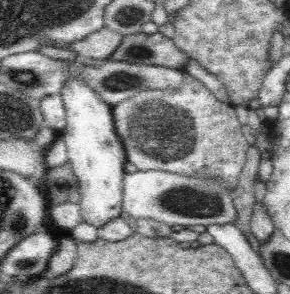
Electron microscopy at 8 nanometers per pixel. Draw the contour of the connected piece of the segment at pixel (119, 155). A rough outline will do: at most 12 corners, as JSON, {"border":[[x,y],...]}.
{"border":[[76,72],[60,96],[83,221],[121,215],[125,147]]}

